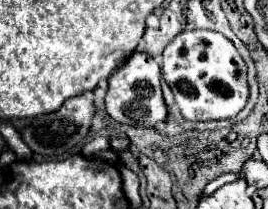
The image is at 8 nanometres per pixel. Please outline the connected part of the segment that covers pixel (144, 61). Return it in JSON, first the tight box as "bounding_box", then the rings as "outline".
{"bounding_box":[105,53,167,127],"outline":[[[133,53],[127,63],[109,77],[109,89],[105,97],[107,113],[125,125],[135,125],[135,127],[155,127],[159,121],[165,121],[167,117],[167,105],[161,95],[161,67],[153,61],[151,55],[147,53]]]}

